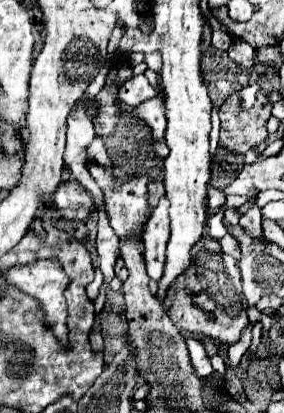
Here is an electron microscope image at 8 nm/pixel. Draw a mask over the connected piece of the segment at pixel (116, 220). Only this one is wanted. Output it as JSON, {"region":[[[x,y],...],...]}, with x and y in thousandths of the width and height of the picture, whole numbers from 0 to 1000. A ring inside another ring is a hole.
{"region":[[[310,395],[303,409],[317,414],[317,424],[338,433],[345,453],[366,462],[366,492],[373,492],[373,511],[387,525],[387,545],[408,559],[408,569],[423,579],[437,579],[451,564],[493,569],[507,554],[507,540],[521,535],[528,516],[528,496],[521,496],[521,472],[514,472],[514,448],[521,448],[521,424],[465,424],[451,438],[415,438],[394,419],[394,404],[366,404],[352,395]]]}

